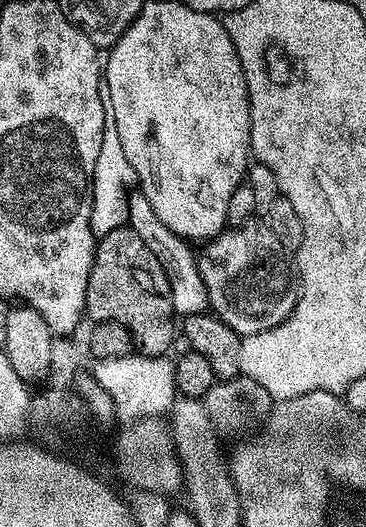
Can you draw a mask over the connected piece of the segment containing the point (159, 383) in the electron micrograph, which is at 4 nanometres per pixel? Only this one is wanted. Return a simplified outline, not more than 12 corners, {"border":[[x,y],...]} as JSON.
{"border":[[169,355],[100,360],[92,375],[119,421],[162,418],[176,399]]}

